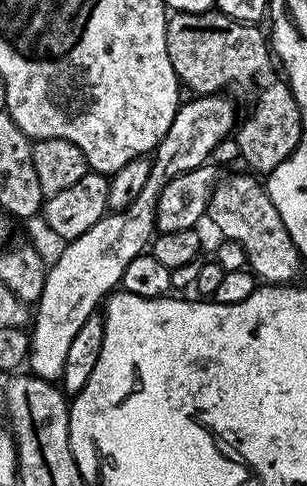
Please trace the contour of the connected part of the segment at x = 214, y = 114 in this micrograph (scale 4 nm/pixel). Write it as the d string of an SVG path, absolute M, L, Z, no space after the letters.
M226 94L201 95L191 97L191 100L184 102L180 106L179 112L173 117L173 125L169 125L169 133L156 145L151 159L151 172L145 181L145 189L137 193L137 197L123 211L111 211L103 216L89 233L81 233L81 237L70 240L67 247L47 268L45 277L45 289L41 289L35 311L35 324L29 327L29 338L31 344L27 350L26 366L30 374L36 375L38 379L49 379L59 381L63 378L65 369L65 356L69 353L69 345L73 341L74 335L89 321L91 315L100 310L101 304L107 296L112 294L118 288L122 281L122 275L129 263L137 256L144 254L148 250L149 244L156 234L155 230L155 206L159 200L161 189L173 177L185 173L189 169L197 169L204 166L210 160L213 149L221 144L223 139L228 138L236 130L237 118L235 119L235 103L231 99L226 99Z

